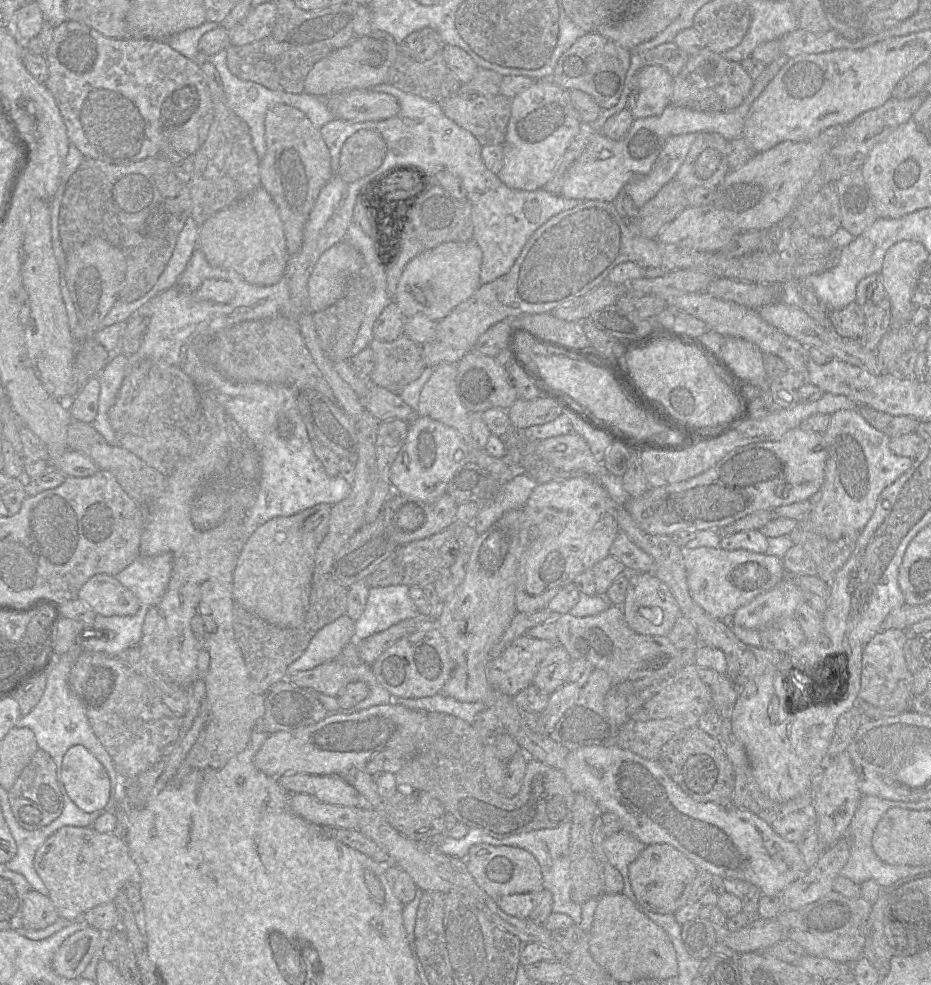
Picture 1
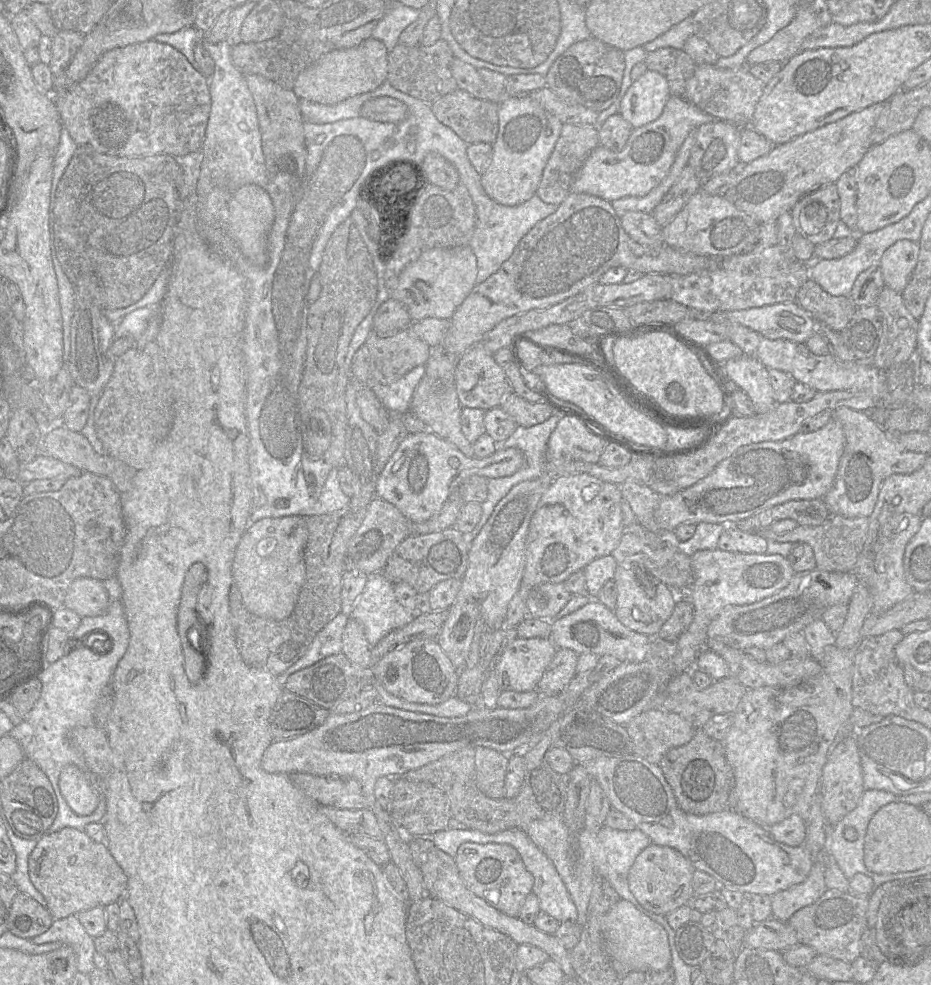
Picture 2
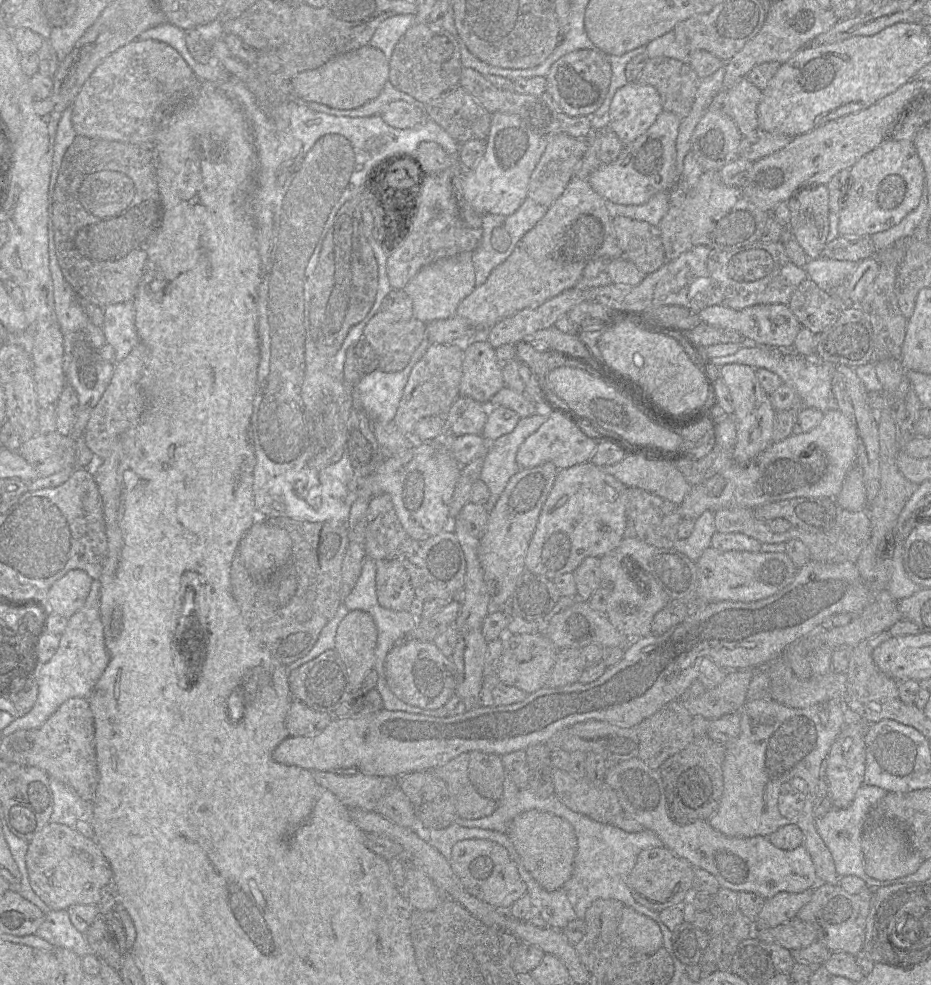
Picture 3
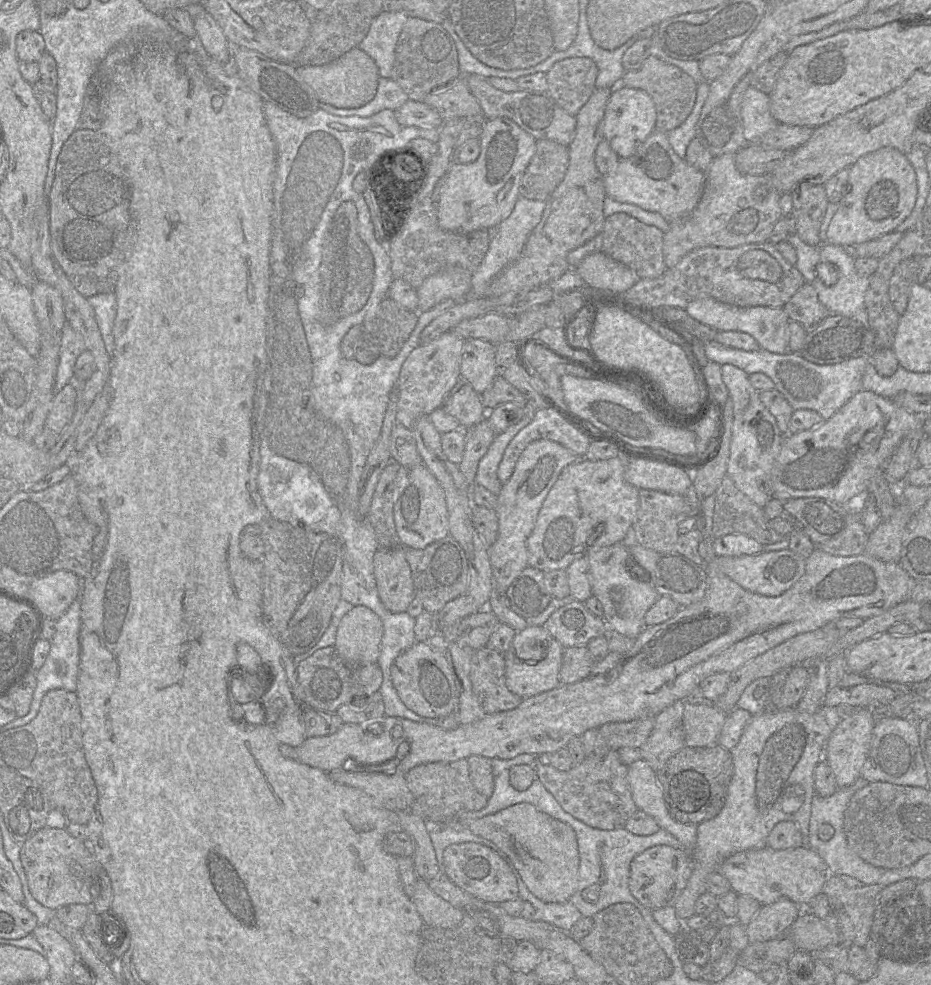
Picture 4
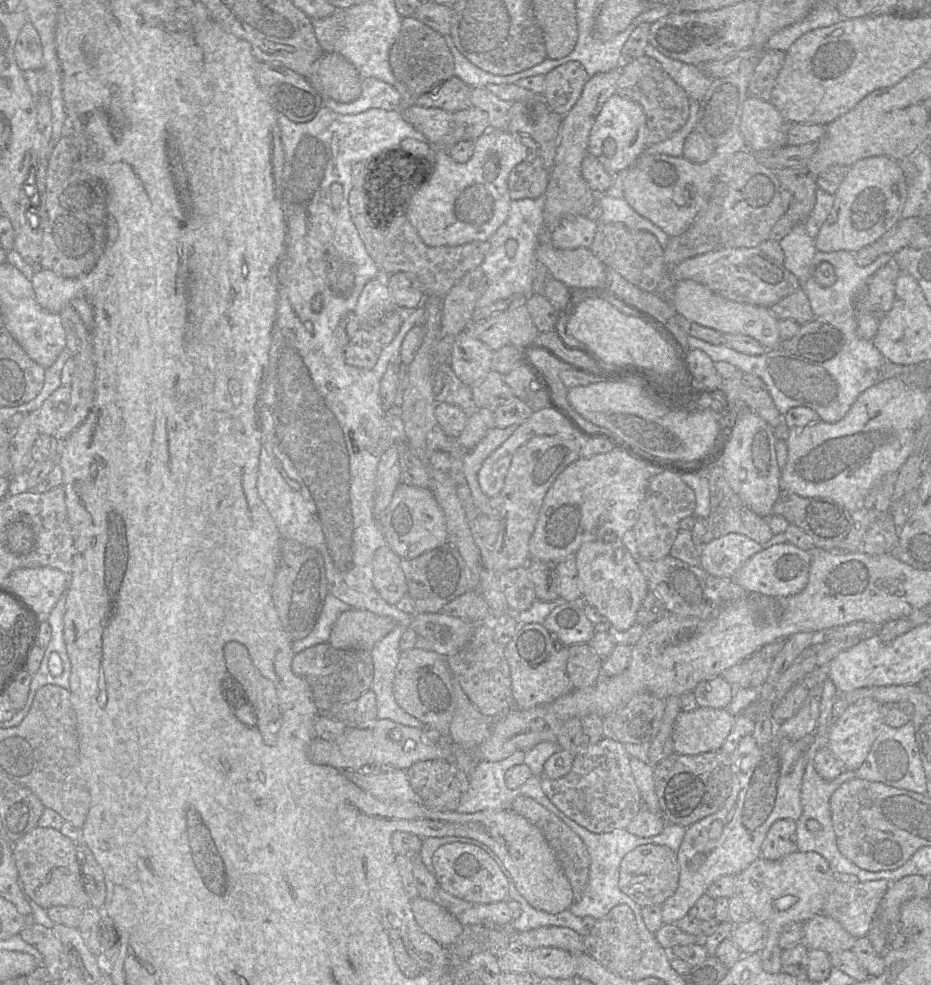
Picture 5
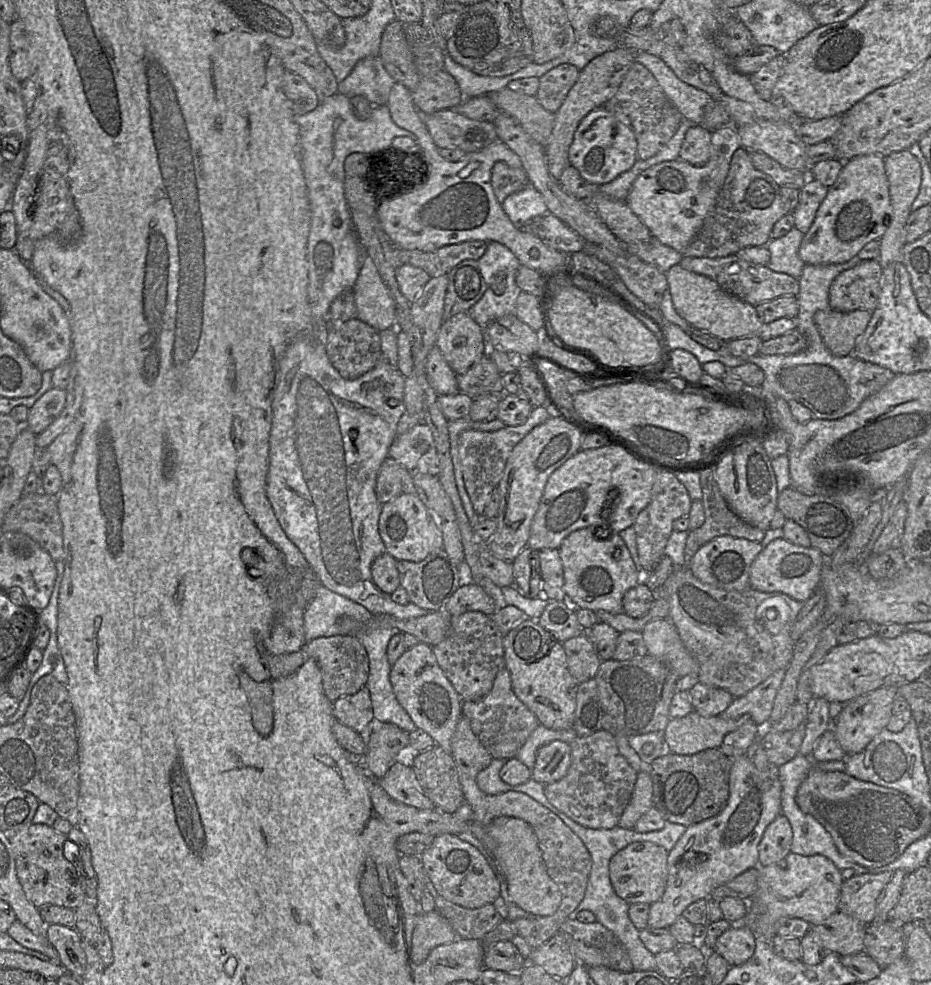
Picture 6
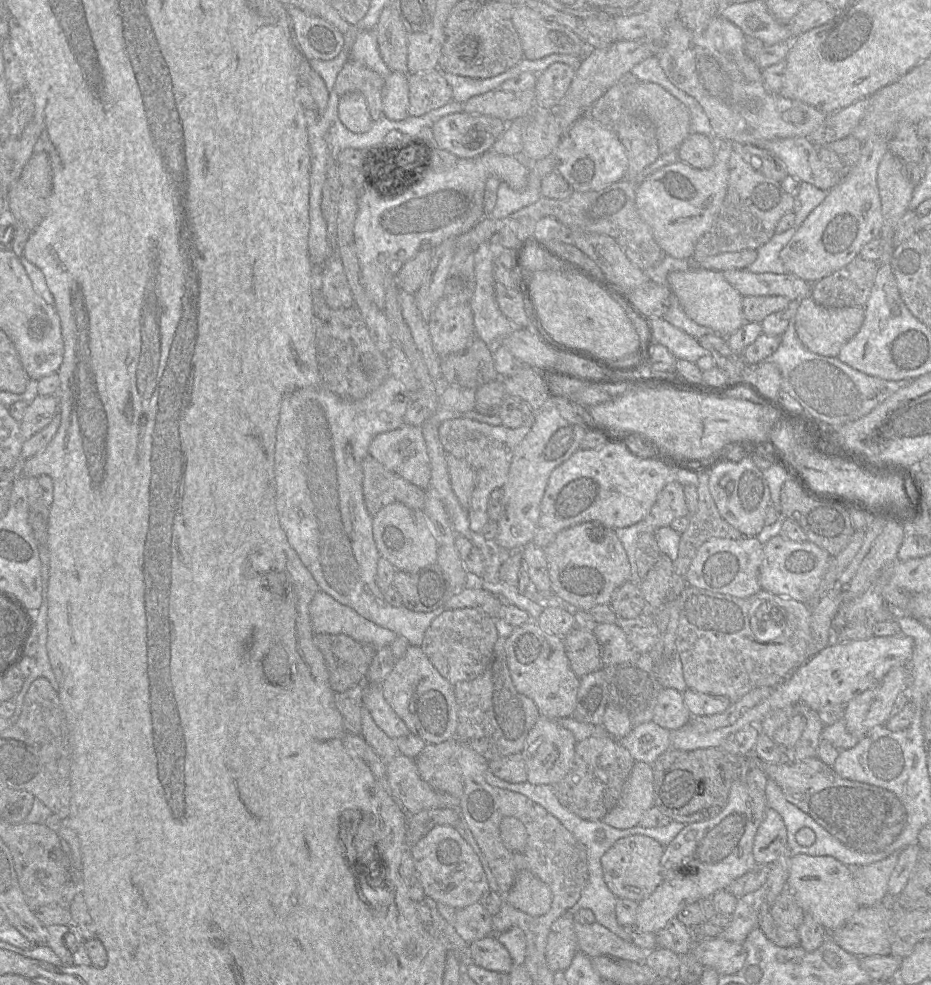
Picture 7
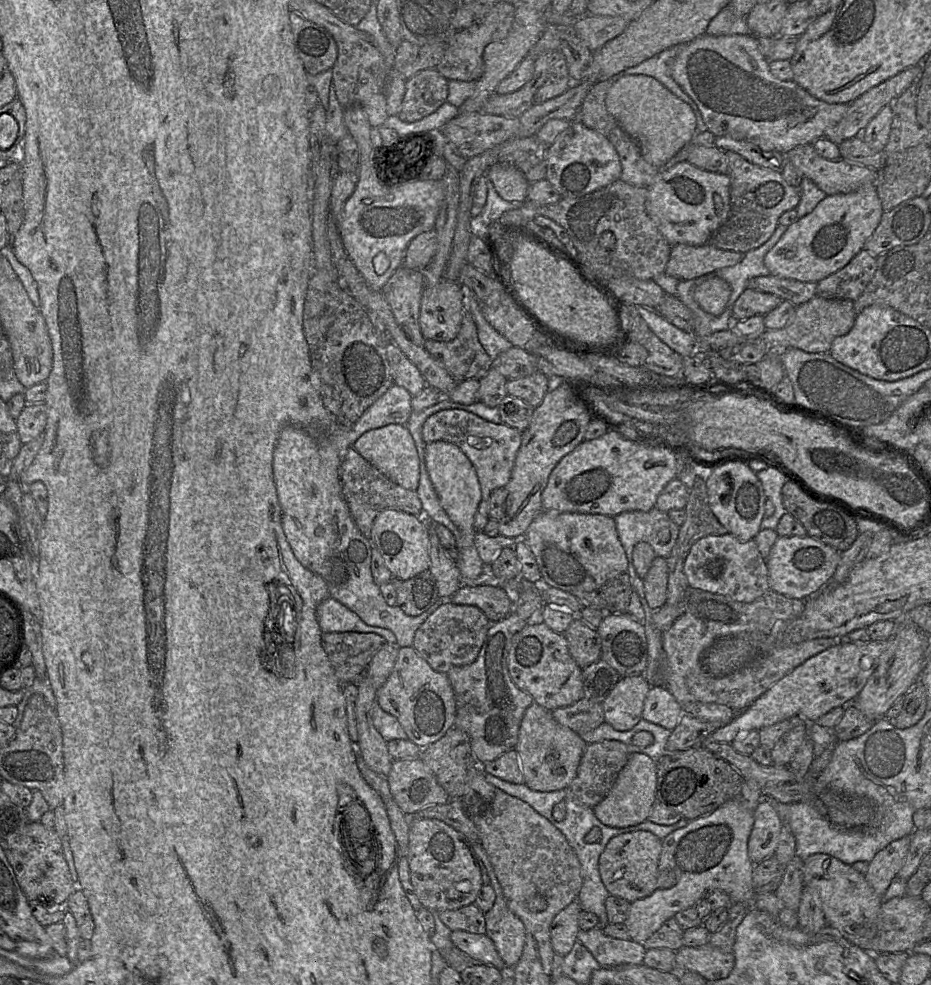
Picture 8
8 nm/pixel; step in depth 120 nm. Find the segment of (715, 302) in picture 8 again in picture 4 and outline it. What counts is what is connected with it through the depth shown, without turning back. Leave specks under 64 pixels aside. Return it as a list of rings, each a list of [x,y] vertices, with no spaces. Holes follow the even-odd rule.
[[[712,297],[697,298],[688,303],[685,311],[695,320],[717,331],[740,331],[750,334],[760,348],[775,354],[785,354],[789,350],[790,319],[783,308],[766,306],[738,307],[722,303]]]

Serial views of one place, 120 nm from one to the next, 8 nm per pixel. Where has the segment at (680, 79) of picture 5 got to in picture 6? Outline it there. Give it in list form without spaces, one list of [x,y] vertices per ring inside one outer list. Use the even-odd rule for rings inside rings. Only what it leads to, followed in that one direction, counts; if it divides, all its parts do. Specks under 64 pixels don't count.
[[[636,52],[635,61],[644,65],[655,77],[667,98],[694,125],[703,120],[709,94],[681,81],[673,70],[658,56]]]

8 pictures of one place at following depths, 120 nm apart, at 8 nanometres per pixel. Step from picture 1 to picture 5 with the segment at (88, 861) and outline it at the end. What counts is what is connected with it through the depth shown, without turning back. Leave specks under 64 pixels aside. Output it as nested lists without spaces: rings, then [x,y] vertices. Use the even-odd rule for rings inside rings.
[[[35,827],[13,843],[13,859],[18,871],[19,887],[28,900],[43,909],[54,906],[85,908],[90,906],[95,883],[84,879],[78,860],[76,843],[48,827]]]

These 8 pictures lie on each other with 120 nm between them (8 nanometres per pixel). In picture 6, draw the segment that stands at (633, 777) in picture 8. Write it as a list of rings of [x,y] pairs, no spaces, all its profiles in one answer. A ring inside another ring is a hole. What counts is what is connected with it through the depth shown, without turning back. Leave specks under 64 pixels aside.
[[[649,768],[637,773],[637,780],[631,799],[623,811],[618,826],[632,829],[636,822],[653,805],[653,781]]]

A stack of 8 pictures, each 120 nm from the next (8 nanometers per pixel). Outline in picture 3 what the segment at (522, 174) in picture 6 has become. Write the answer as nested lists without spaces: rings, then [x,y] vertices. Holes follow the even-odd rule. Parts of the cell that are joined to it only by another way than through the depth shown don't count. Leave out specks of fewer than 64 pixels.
[[[564,133],[544,136],[546,148],[534,168],[527,189],[527,196],[549,208],[564,192],[587,149],[587,139],[574,138]]]

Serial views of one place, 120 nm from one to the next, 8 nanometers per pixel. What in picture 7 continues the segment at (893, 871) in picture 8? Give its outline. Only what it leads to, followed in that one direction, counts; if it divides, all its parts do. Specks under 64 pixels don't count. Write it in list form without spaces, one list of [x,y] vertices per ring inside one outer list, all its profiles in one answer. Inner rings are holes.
[[[894,852],[883,860],[861,866],[854,874],[860,907],[874,906],[882,902],[888,892],[889,879],[899,855],[900,852]]]

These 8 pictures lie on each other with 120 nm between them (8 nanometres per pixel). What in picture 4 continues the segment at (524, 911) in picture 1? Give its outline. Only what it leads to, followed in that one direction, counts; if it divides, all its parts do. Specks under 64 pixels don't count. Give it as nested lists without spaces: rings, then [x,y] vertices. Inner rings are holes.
[[[473,842],[452,844],[443,853],[442,873],[475,899],[501,904],[518,898],[518,884],[508,863],[490,848]]]

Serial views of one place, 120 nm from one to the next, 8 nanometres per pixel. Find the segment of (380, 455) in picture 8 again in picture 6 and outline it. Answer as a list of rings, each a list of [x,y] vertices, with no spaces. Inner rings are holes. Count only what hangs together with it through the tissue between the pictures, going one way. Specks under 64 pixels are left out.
[[[425,423],[397,435],[389,448],[388,456],[405,467],[411,475],[419,472],[437,476],[439,473],[439,458],[433,434]]]

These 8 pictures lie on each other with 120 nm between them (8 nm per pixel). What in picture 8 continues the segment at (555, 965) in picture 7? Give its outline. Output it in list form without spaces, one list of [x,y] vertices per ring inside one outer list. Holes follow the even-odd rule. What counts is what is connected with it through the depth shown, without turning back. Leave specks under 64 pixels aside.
[[[576,899],[554,917],[550,925],[550,938],[556,954],[564,957],[576,943],[580,931],[578,920],[581,910]]]

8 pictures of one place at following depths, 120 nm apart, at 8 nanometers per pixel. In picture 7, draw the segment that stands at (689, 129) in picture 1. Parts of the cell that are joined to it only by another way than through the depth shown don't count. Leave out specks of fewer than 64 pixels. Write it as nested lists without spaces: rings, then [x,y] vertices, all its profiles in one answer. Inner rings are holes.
[[[713,135],[714,163],[708,169],[696,169],[678,160],[648,176],[636,190],[636,208],[640,217],[649,225],[660,248],[673,258],[691,259],[698,240],[716,221],[727,193],[729,158],[732,142]]]

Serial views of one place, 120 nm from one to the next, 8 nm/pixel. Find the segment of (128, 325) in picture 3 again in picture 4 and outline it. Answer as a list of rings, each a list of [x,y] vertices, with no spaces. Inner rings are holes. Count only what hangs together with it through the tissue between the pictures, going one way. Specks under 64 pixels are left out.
[[[115,293],[97,294],[88,297],[87,300],[94,309],[106,351],[111,358],[114,352],[113,325],[117,312]]]

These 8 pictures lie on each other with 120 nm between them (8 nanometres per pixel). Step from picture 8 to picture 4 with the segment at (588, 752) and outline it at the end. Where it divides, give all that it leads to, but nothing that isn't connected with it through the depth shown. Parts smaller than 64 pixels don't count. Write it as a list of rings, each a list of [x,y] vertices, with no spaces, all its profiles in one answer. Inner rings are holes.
[[[609,750],[603,758],[586,757],[567,771],[551,766],[546,761],[547,756],[536,757],[536,778],[574,818],[593,828],[614,830],[624,828],[626,821],[638,810],[627,780],[628,766],[621,762],[618,751]]]

